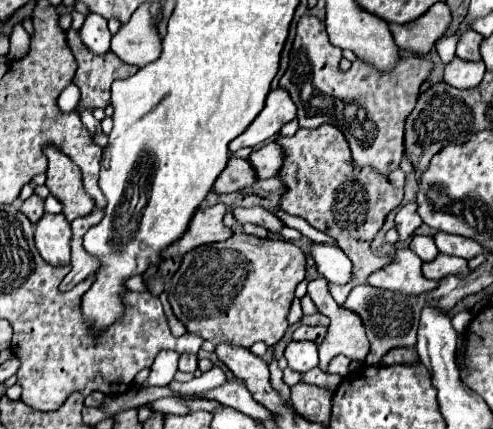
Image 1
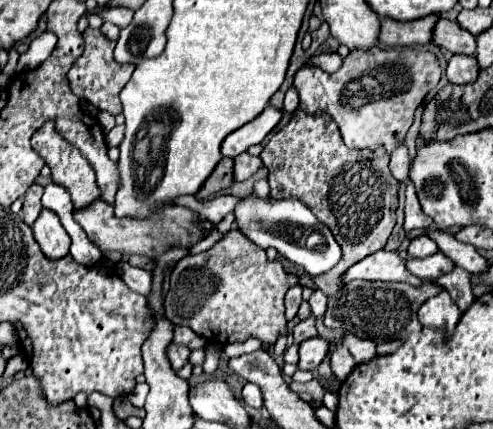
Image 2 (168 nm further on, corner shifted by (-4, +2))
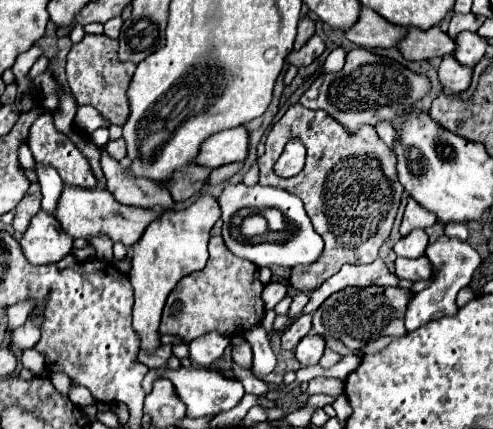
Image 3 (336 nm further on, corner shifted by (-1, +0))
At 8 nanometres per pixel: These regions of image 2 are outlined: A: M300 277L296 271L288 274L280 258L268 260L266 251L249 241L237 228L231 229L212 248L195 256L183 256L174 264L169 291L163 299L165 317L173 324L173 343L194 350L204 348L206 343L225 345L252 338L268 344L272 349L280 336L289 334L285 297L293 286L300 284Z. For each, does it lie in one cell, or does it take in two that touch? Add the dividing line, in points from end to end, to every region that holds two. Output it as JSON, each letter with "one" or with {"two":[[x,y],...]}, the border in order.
{"A":{"two":[[173,325],[188,325],[207,342]]}}

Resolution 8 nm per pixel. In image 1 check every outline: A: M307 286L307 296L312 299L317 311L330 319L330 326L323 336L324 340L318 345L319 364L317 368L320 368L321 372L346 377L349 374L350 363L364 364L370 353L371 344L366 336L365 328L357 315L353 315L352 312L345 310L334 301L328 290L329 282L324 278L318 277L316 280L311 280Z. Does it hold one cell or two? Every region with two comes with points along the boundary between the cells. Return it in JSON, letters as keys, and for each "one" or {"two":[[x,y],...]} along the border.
{"A":{"two":[[352,361],[345,355],[339,354],[328,364],[327,371]]}}

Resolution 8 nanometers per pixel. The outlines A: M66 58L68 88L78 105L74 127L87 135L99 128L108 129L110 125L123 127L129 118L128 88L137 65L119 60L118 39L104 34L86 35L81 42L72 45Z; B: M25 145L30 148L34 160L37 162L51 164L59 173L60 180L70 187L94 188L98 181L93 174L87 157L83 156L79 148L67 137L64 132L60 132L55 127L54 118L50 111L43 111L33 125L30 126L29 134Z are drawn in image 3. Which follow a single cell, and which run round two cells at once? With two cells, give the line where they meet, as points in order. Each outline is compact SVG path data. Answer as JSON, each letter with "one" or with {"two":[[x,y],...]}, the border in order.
{"A":{"two":[[78,106],[83,104],[90,105],[110,124]]},"B":"one"}

